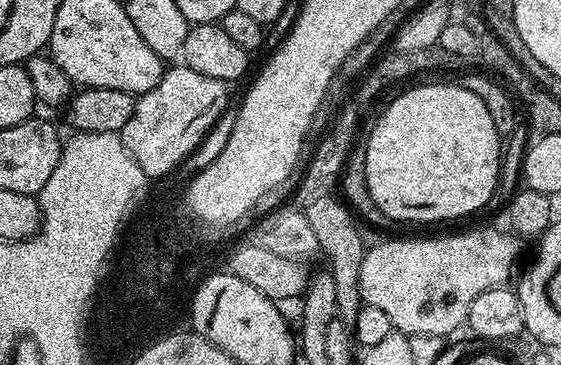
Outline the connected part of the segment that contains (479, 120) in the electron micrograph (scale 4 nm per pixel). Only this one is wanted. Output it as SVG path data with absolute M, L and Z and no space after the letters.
M454 83L454 85L422 85L419 89L408 90L407 93L399 92L389 110L379 116L376 121L378 122L375 123L370 138L366 137L364 141L367 149L368 191L372 191L372 199L376 207L380 207L380 211L384 211L384 215L388 215L391 222L450 221L453 217L466 217L469 213L474 213L489 203L490 196L498 185L498 168L502 165L502 149L498 146L500 138L492 123L492 115L488 115L488 107L484 107L484 103L480 103L480 99L472 95L472 91L468 91L460 83Z

